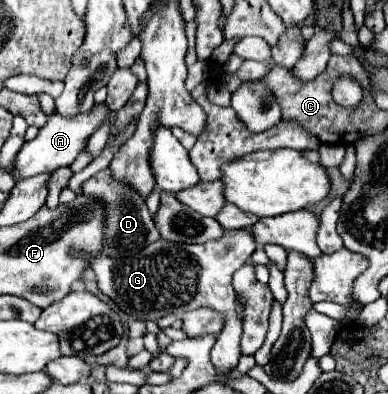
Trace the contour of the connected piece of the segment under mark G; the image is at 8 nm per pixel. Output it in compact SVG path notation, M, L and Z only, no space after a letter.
M230 230L226 232L220 240L208 240L206 244L176 244L176 242L166 242L166 240L156 240L150 246L146 246L142 252L122 258L122 260L114 260L114 258L106 258L106 256L88 256L84 252L74 252L78 256L82 256L88 266L94 270L96 274L96 284L98 290L102 294L106 294L110 300L114 300L118 304L118 308L122 312L126 312L128 316L136 318L136 320L154 320L158 322L162 316L174 314L174 316L182 316L188 310L198 310L198 308L212 308L216 312L220 312L224 316L224 328L220 330L220 334L216 336L216 344L212 346L212 362L214 366L218 366L218 370L234 370L240 358L240 336L242 336L242 320L236 314L236 294L232 288L232 276L238 268L242 268L242 264L248 262L248 258L252 256L252 252L258 248L256 238L252 236L250 230Z

